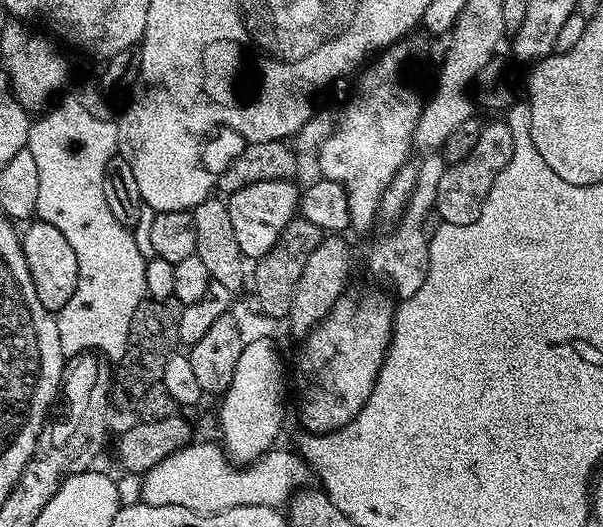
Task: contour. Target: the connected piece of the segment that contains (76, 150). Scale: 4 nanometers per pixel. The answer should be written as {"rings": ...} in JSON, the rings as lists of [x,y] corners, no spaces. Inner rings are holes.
{"rings":[[[69,97],[64,103],[58,103],[44,110],[32,122],[27,142],[27,150],[33,153],[37,161],[38,188],[35,215],[44,223],[57,225],[57,229],[65,233],[69,245],[73,245],[73,253],[77,253],[77,290],[55,315],[57,333],[61,337],[64,356],[98,353],[108,360],[119,361],[125,353],[129,321],[133,321],[133,312],[147,295],[145,254],[143,255],[142,249],[139,248],[138,241],[131,236],[132,228],[117,221],[117,217],[113,217],[113,209],[109,209],[109,201],[105,201],[105,169],[119,151],[119,125],[114,118],[102,120],[93,117],[75,97]]]}

